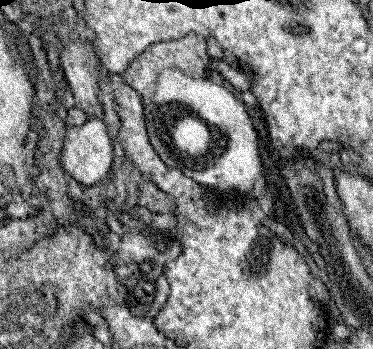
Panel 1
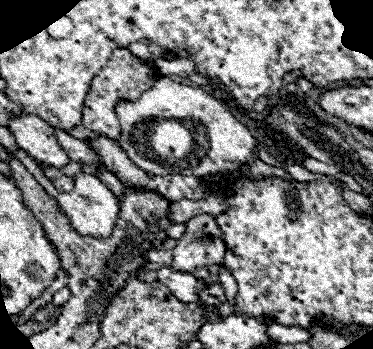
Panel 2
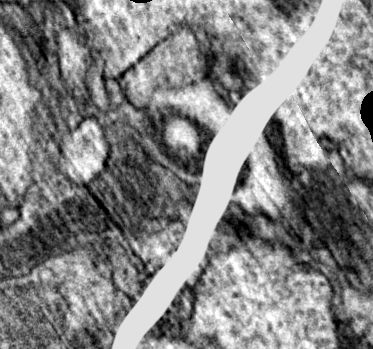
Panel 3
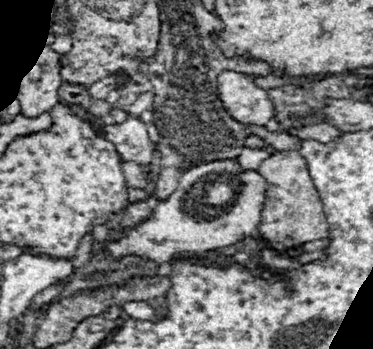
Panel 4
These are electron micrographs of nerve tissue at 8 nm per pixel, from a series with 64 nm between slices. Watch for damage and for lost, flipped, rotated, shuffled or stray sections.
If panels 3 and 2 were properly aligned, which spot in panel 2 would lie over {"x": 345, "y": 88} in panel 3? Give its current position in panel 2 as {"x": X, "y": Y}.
{"x": 280, "y": 23}

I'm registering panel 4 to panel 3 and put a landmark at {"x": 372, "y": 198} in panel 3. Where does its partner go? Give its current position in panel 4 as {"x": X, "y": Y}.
{"x": 103, "y": 329}

